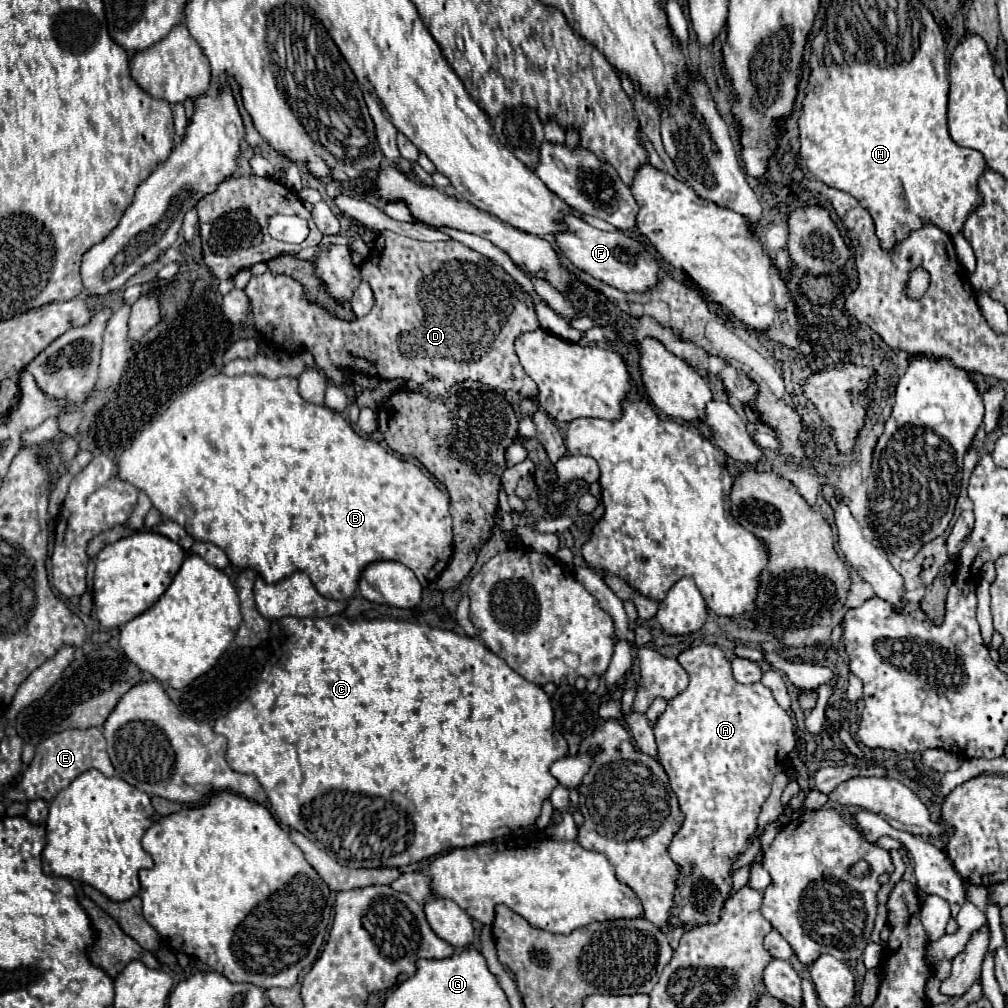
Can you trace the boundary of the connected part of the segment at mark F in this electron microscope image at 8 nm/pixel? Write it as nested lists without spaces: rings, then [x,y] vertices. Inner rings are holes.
[[[573,213],[565,215],[565,223],[569,225],[569,233],[557,233],[555,239],[557,239],[563,255],[577,269],[581,269],[581,271],[593,275],[595,279],[599,279],[619,291],[625,291],[625,293],[645,293],[647,289],[655,287],[657,281],[661,279],[661,275],[659,275],[661,267],[657,265],[657,261],[649,253],[639,253],[637,251],[639,241],[631,239],[629,235],[625,235],[621,231],[609,233],[609,231],[595,229]]]

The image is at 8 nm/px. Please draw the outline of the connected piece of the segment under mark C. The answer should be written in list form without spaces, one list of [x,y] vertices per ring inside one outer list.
[[[333,615],[325,619],[283,617],[279,625],[287,637],[285,659],[265,669],[257,685],[251,689],[251,695],[225,717],[217,719],[213,731],[227,737],[227,763],[231,765],[231,769],[247,775],[253,773],[257,777],[259,785],[267,793],[269,809],[281,825],[303,833],[337,861],[347,861],[351,869],[359,869],[403,867],[457,847],[489,843],[493,839],[505,837],[519,827],[535,823],[541,813],[543,799],[549,797],[557,785],[557,779],[553,779],[549,773],[549,765],[567,755],[565,739],[553,735],[553,709],[549,705],[549,695],[541,687],[525,681],[501,657],[485,649],[477,639],[429,625],[419,625],[418,621],[413,623],[410,620],[391,618],[347,621],[343,615]]]

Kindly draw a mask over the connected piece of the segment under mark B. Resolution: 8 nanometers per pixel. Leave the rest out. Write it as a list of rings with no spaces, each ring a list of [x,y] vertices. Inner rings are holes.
[[[217,373],[209,379],[203,379],[201,383],[181,393],[155,423],[145,425],[135,434],[129,447],[119,455],[119,463],[117,463],[119,479],[145,491],[153,507],[163,517],[185,527],[185,531],[195,541],[215,543],[217,547],[225,549],[225,555],[235,567],[257,571],[263,577],[263,581],[269,585],[281,581],[283,577],[289,577],[295,571],[303,571],[309,575],[315,589],[323,597],[347,601],[357,591],[357,579],[361,571],[369,563],[383,561],[383,559],[403,563],[417,575],[417,579],[423,585],[435,581],[445,571],[449,559],[453,557],[453,525],[451,525],[451,513],[449,513],[449,495],[443,489],[439,489],[433,483],[433,479],[429,479],[413,463],[387,453],[377,441],[359,437],[339,413],[331,411],[325,405],[313,405],[313,403],[303,401],[297,387],[299,387],[299,381],[295,377],[267,379],[263,375],[249,375],[249,373],[239,375],[239,377]]]

